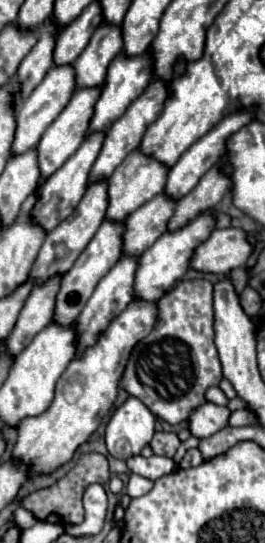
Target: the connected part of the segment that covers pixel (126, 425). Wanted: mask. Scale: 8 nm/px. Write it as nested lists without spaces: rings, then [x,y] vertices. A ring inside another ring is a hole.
[[[128,397],[110,417],[106,425],[106,447],[116,459],[128,459],[140,455],[140,451],[152,441],[156,417],[136,397]]]

